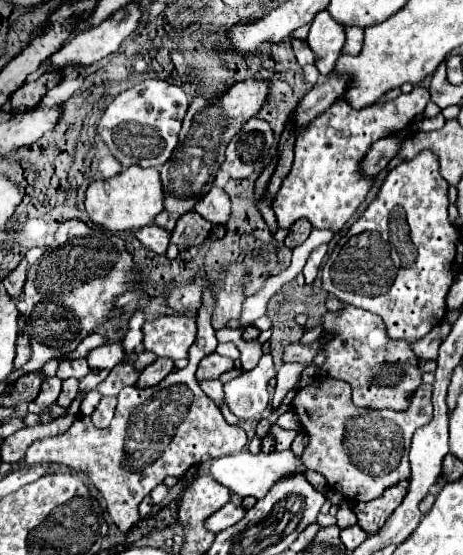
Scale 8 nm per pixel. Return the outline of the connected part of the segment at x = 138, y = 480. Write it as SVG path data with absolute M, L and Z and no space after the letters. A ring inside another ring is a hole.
M209 287L203 289L203 305L197 313L197 339L189 349L189 365L185 369L171 371L159 385L137 389L125 387L119 393L119 403L111 425L103 431L95 429L89 417L77 417L77 421L61 435L35 441L25 455L25 465L65 465L75 473L83 473L97 487L107 503L107 511L119 531L127 533L139 519L139 503L151 493L165 477L181 477L191 465L205 463L209 459L233 455L243 451L247 435L239 425L229 425L221 409L201 391L195 371L199 361L213 353L217 347L211 315L217 301ZM125 443L143 443L143 451L127 453Z

